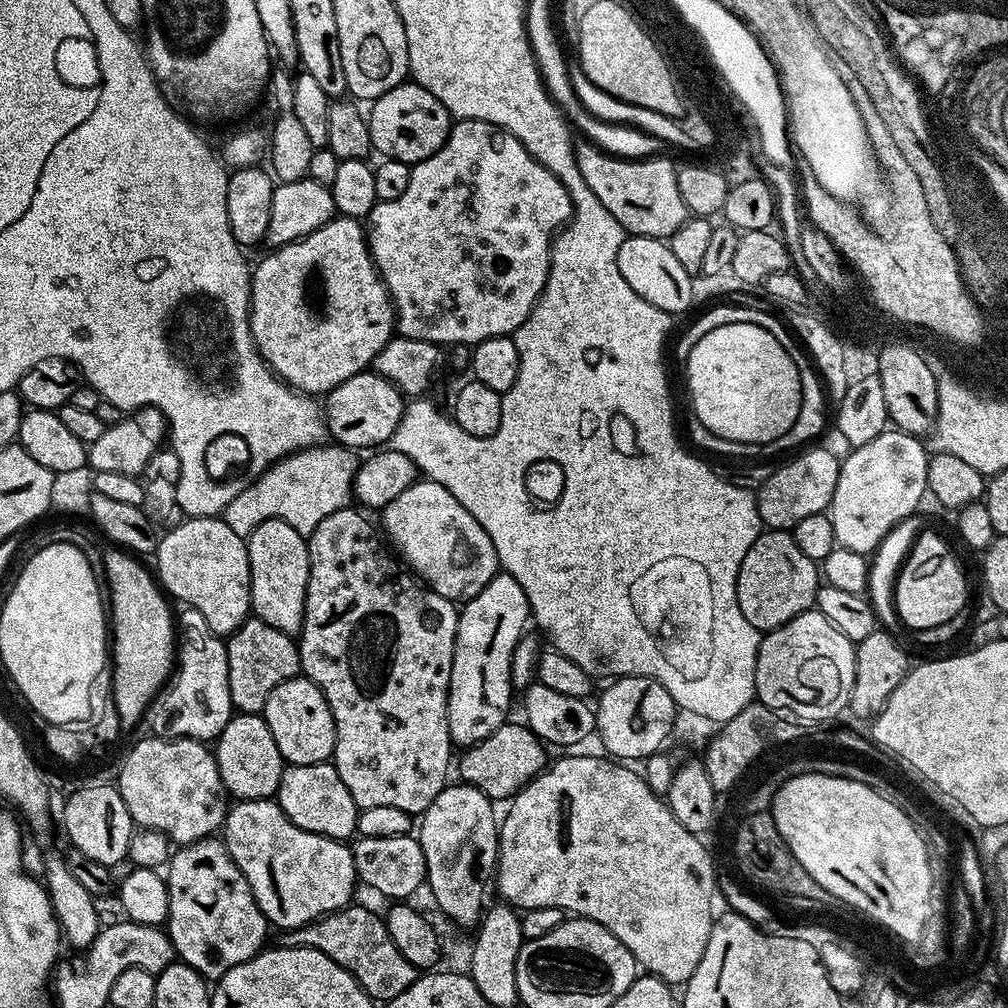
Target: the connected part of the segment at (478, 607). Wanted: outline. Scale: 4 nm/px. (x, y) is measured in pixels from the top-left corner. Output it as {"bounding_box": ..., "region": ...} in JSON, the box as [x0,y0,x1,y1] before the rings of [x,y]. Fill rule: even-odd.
{"bounding_box":[448,571,530,746],"region":[[[501,571],[490,582],[486,582],[486,586],[479,594],[472,600],[467,601],[467,603],[459,609],[458,615],[460,621],[456,627],[456,653],[452,659],[452,673],[450,674],[450,686],[448,687],[448,725],[450,726],[450,738],[452,739],[453,745],[467,746],[482,742],[482,738],[494,734],[494,730],[501,728],[509,719],[508,707],[511,706],[512,695],[514,695],[512,679],[510,678],[510,658],[514,654],[514,646],[518,646],[521,636],[525,635],[526,628],[524,628],[524,623],[529,623],[530,613],[528,610],[528,599],[522,590],[522,586],[518,586],[518,582],[509,572]]]}

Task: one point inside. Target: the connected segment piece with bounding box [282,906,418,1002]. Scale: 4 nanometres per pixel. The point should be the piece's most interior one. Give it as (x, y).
(359, 941)

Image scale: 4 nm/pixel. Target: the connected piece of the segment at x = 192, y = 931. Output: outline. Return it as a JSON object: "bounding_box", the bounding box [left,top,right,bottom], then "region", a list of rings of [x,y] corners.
{"bounding_box":[166,838,270,982],"region":[[[209,838],[177,847],[166,865],[166,883],[166,931],[172,939],[172,948],[183,963],[189,964],[201,976],[215,982],[226,974],[226,970],[254,958],[265,947],[264,939],[268,936],[270,925],[250,890],[250,882],[246,882],[242,870],[238,870],[223,839]]]}

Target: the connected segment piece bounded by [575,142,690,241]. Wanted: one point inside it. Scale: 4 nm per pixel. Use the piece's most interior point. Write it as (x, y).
(643, 194)

